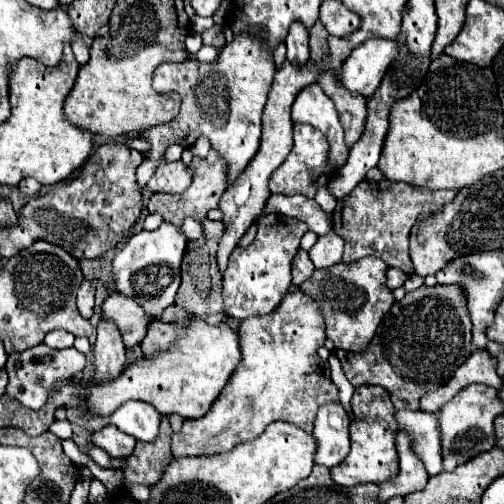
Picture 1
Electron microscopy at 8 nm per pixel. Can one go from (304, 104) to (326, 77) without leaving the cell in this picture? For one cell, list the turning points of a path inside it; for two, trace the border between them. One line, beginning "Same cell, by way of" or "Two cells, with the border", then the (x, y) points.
Two cells, with the border (317, 83), (334, 102), (345, 132), (345, 143), (349, 147)

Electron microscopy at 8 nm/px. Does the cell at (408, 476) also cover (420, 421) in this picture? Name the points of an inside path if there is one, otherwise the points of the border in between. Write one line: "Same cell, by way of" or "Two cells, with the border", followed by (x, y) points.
Two cells, with the border (399, 430), (409, 431), (413, 441), (413, 449), (425, 464), (426, 470), (431, 477)

